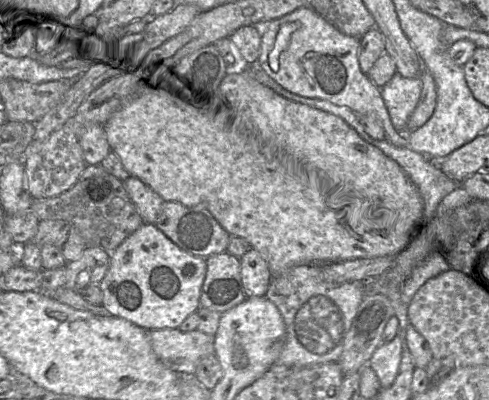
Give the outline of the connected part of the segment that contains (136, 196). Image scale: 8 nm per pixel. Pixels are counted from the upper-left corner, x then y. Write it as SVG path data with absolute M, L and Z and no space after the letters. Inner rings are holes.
M130 176L122 182L130 199L142 217L143 224L155 225L166 201L136 177Z

